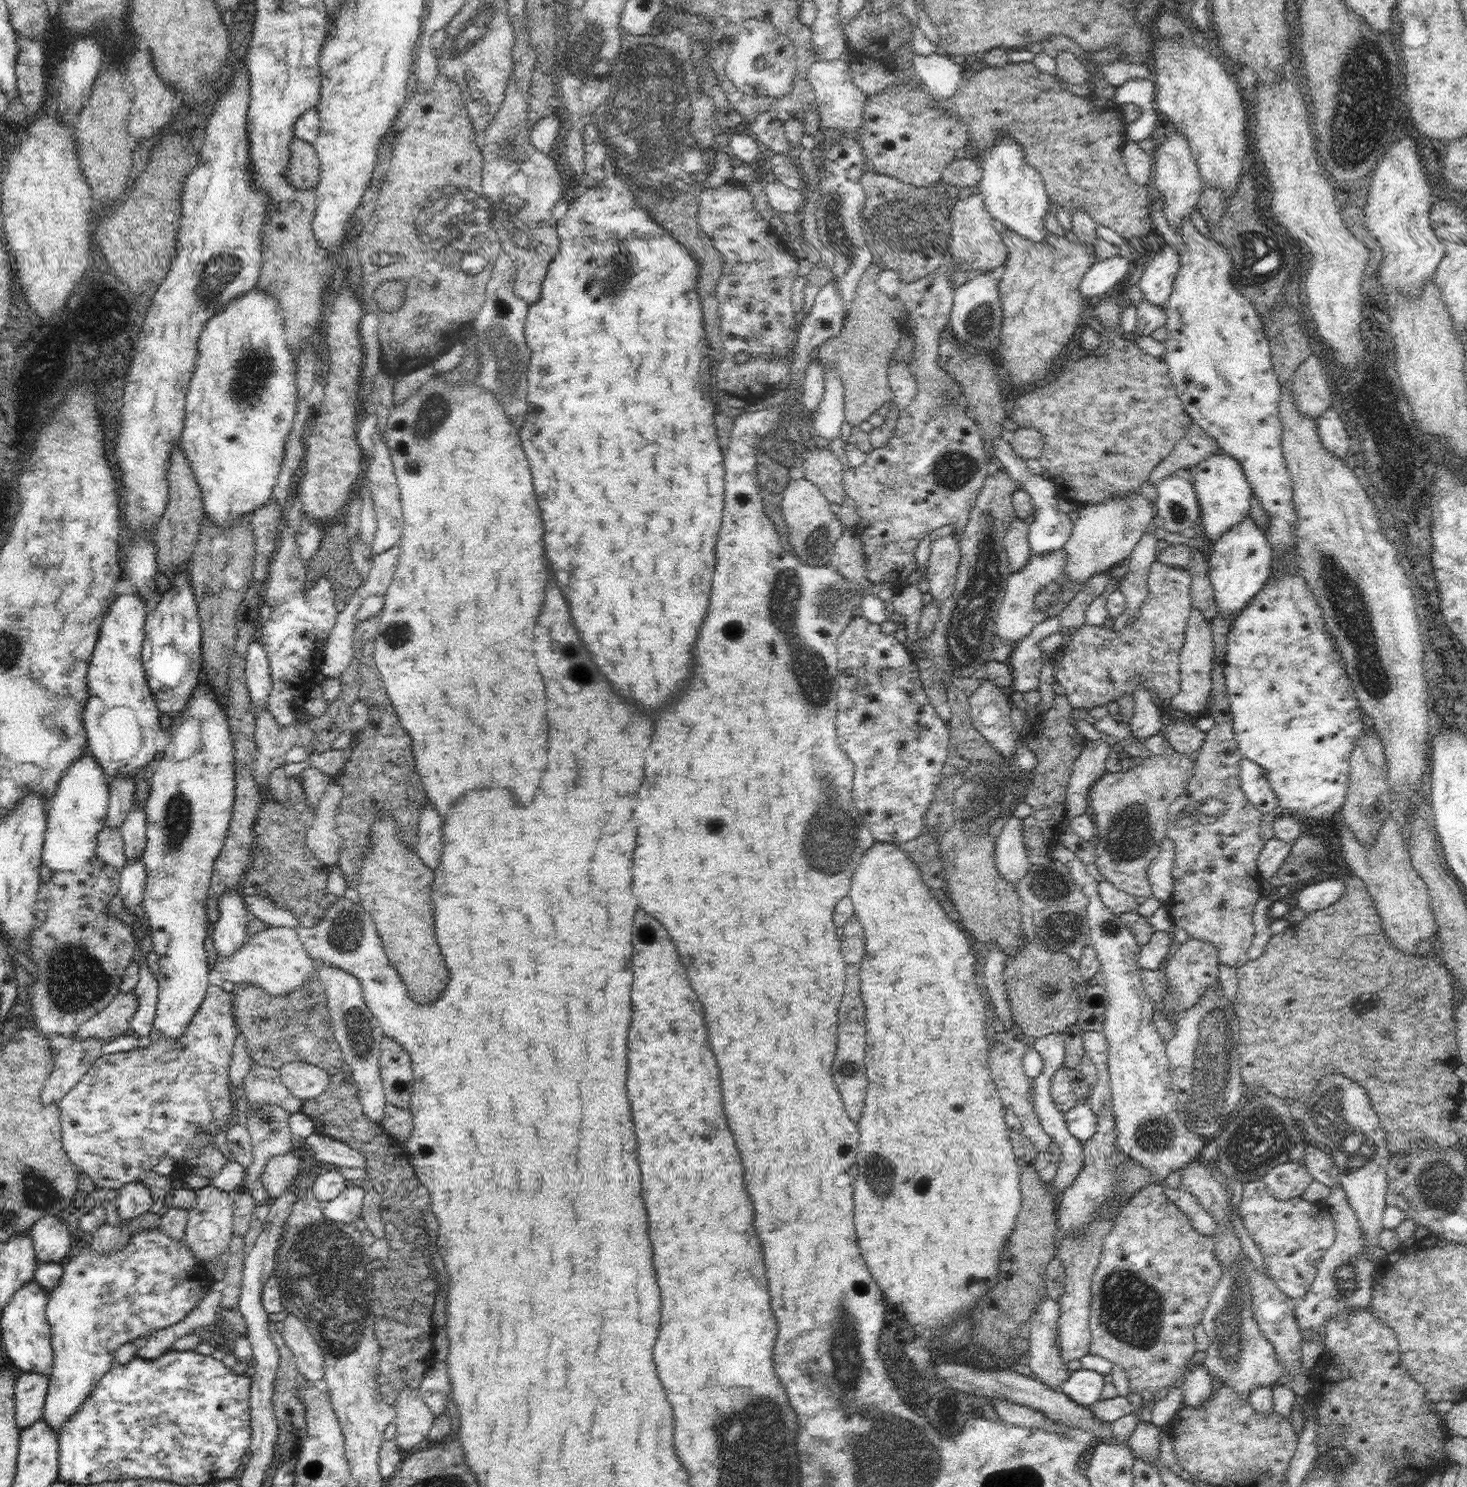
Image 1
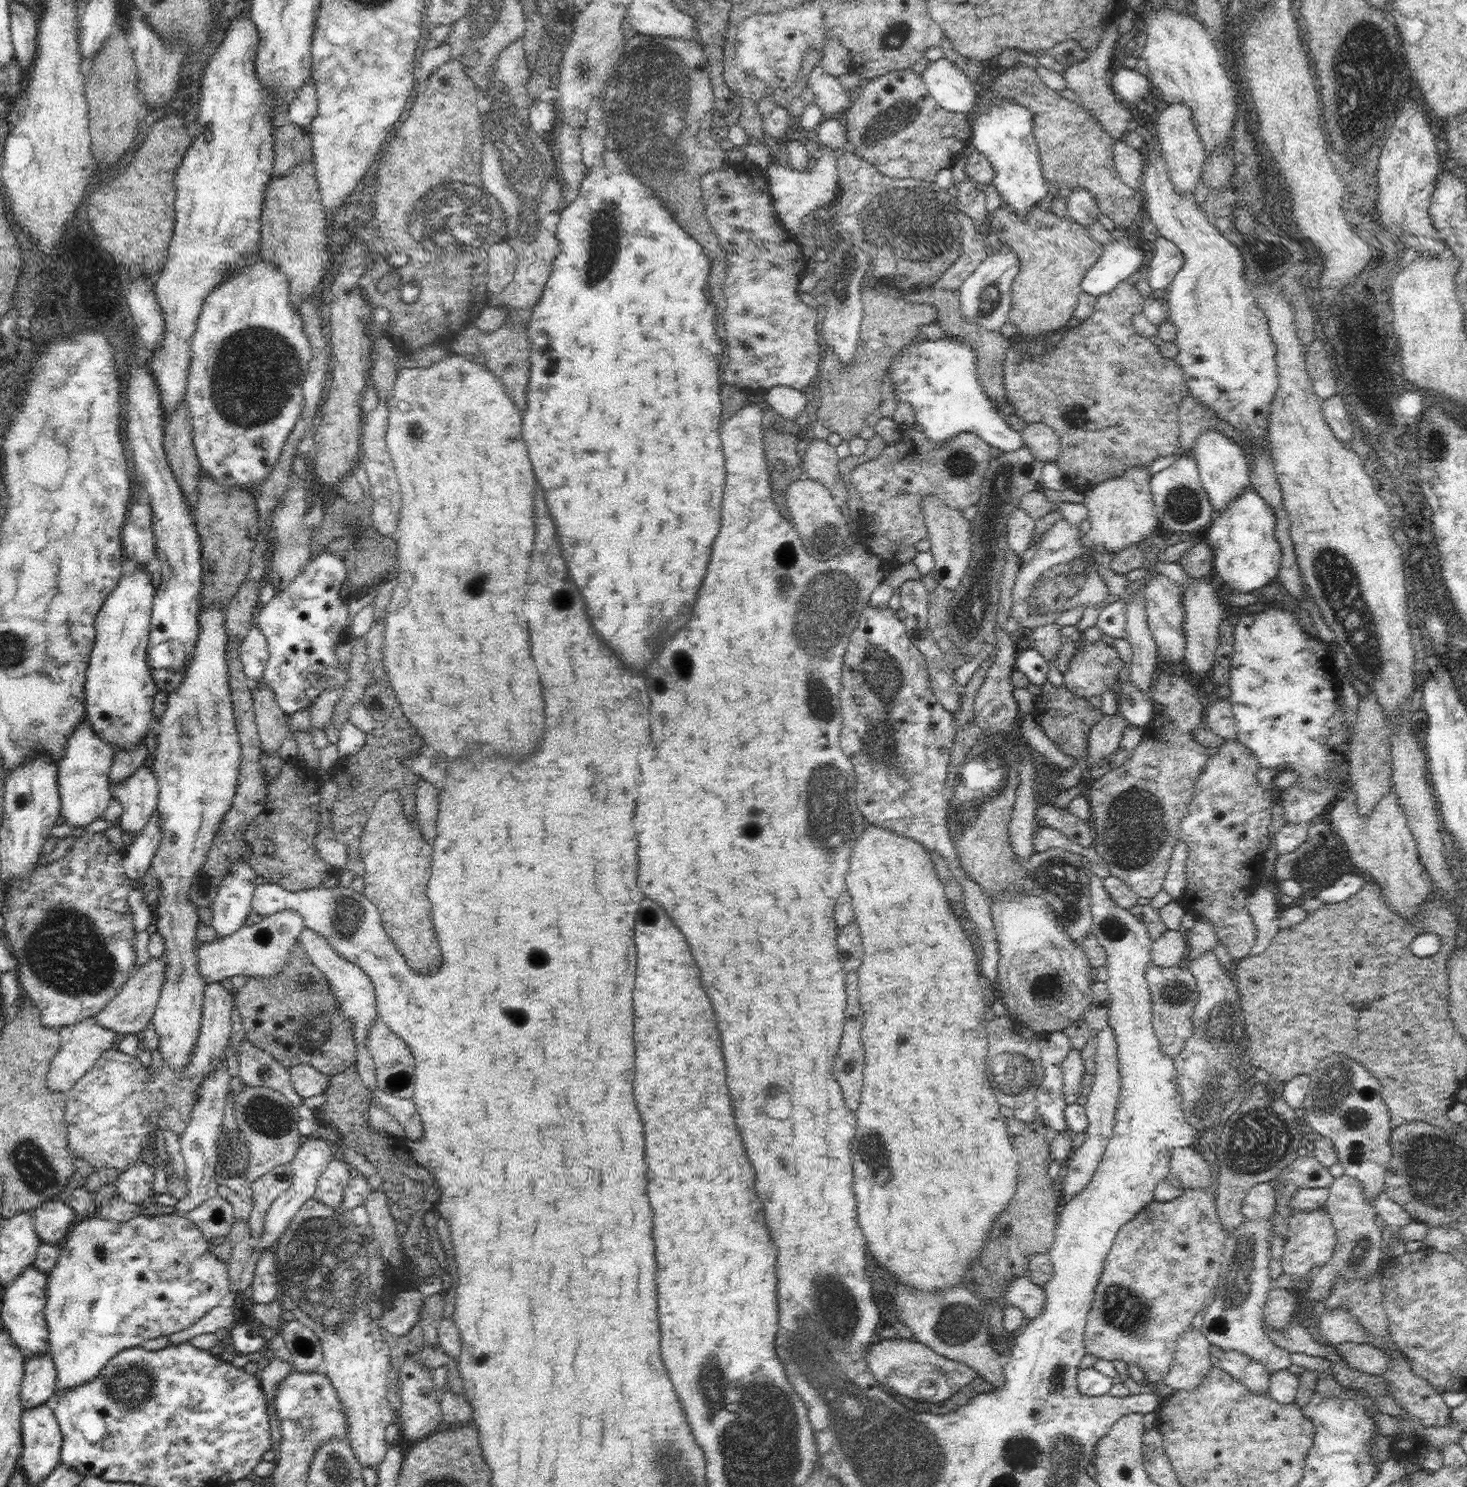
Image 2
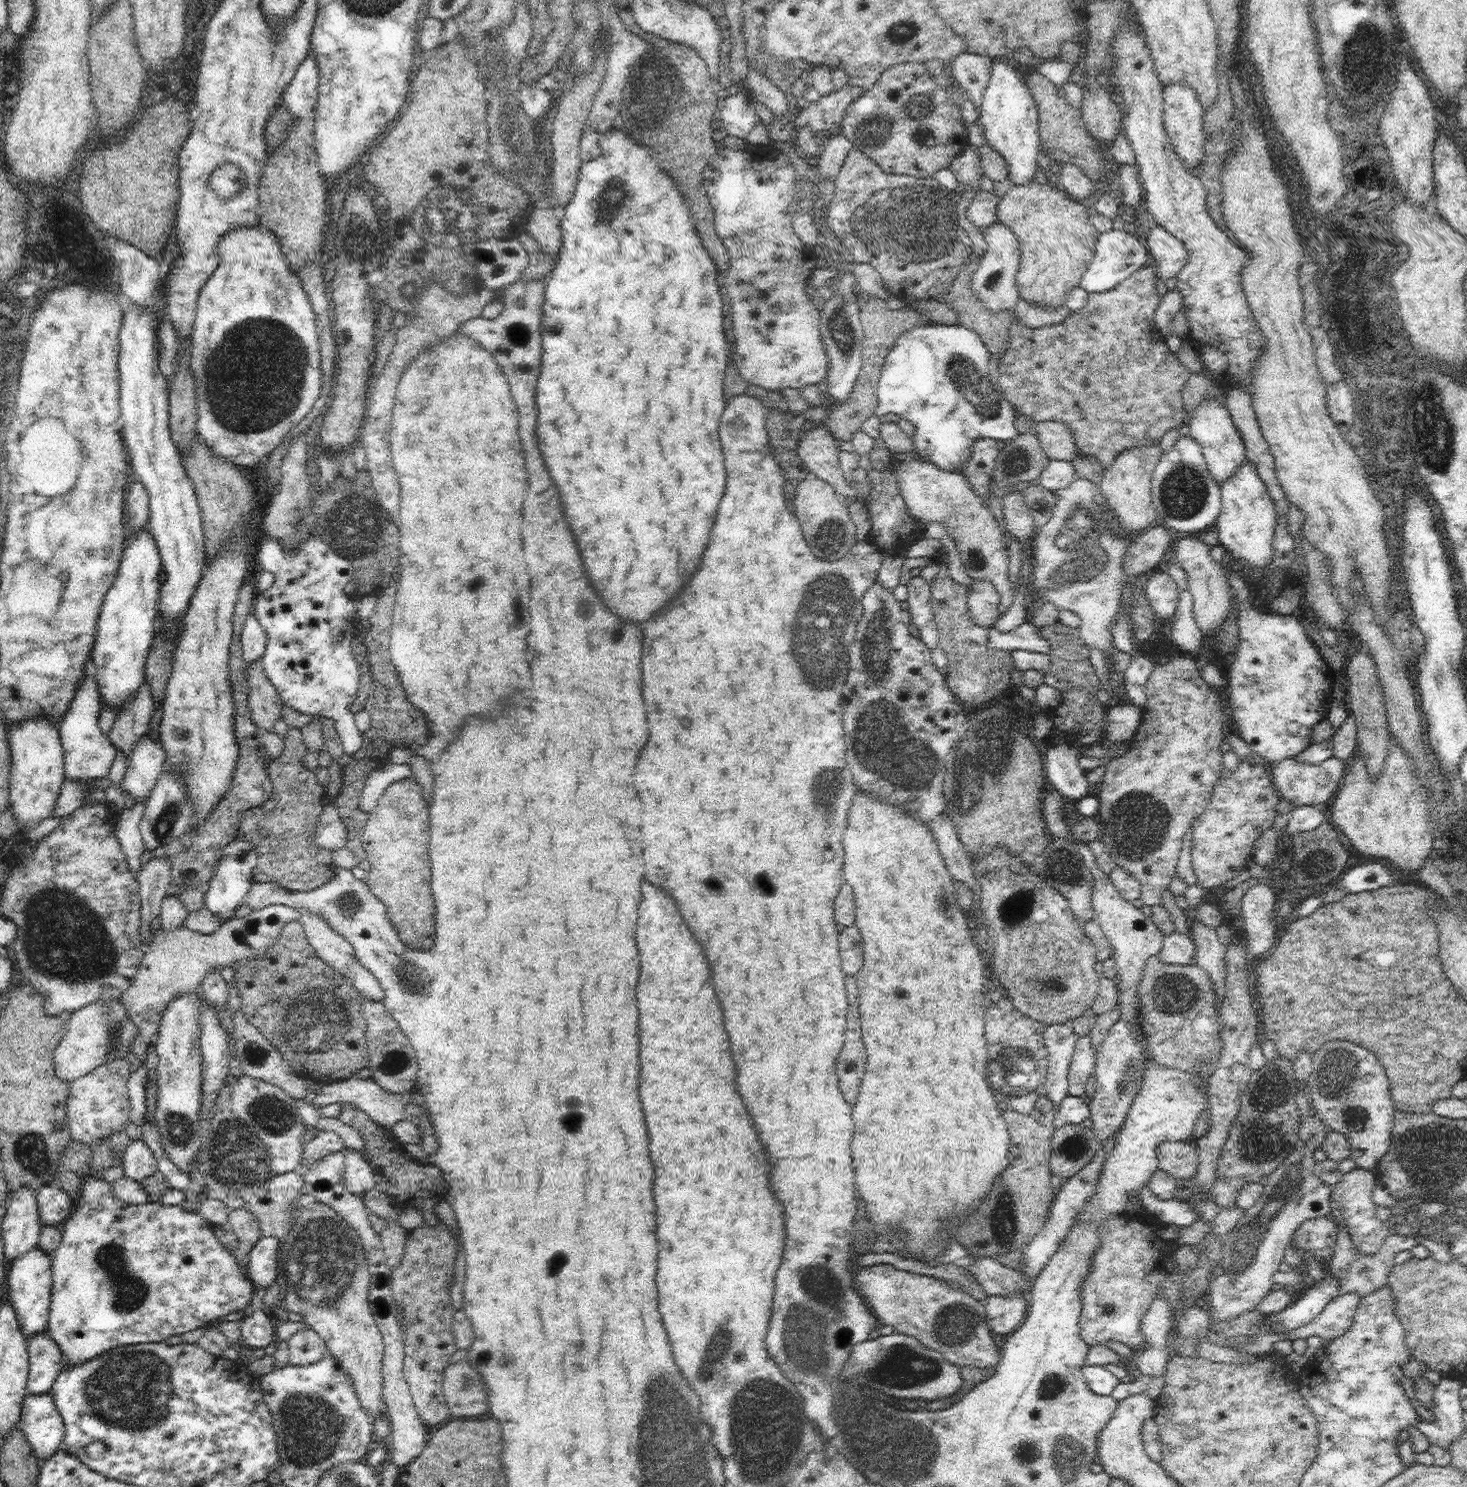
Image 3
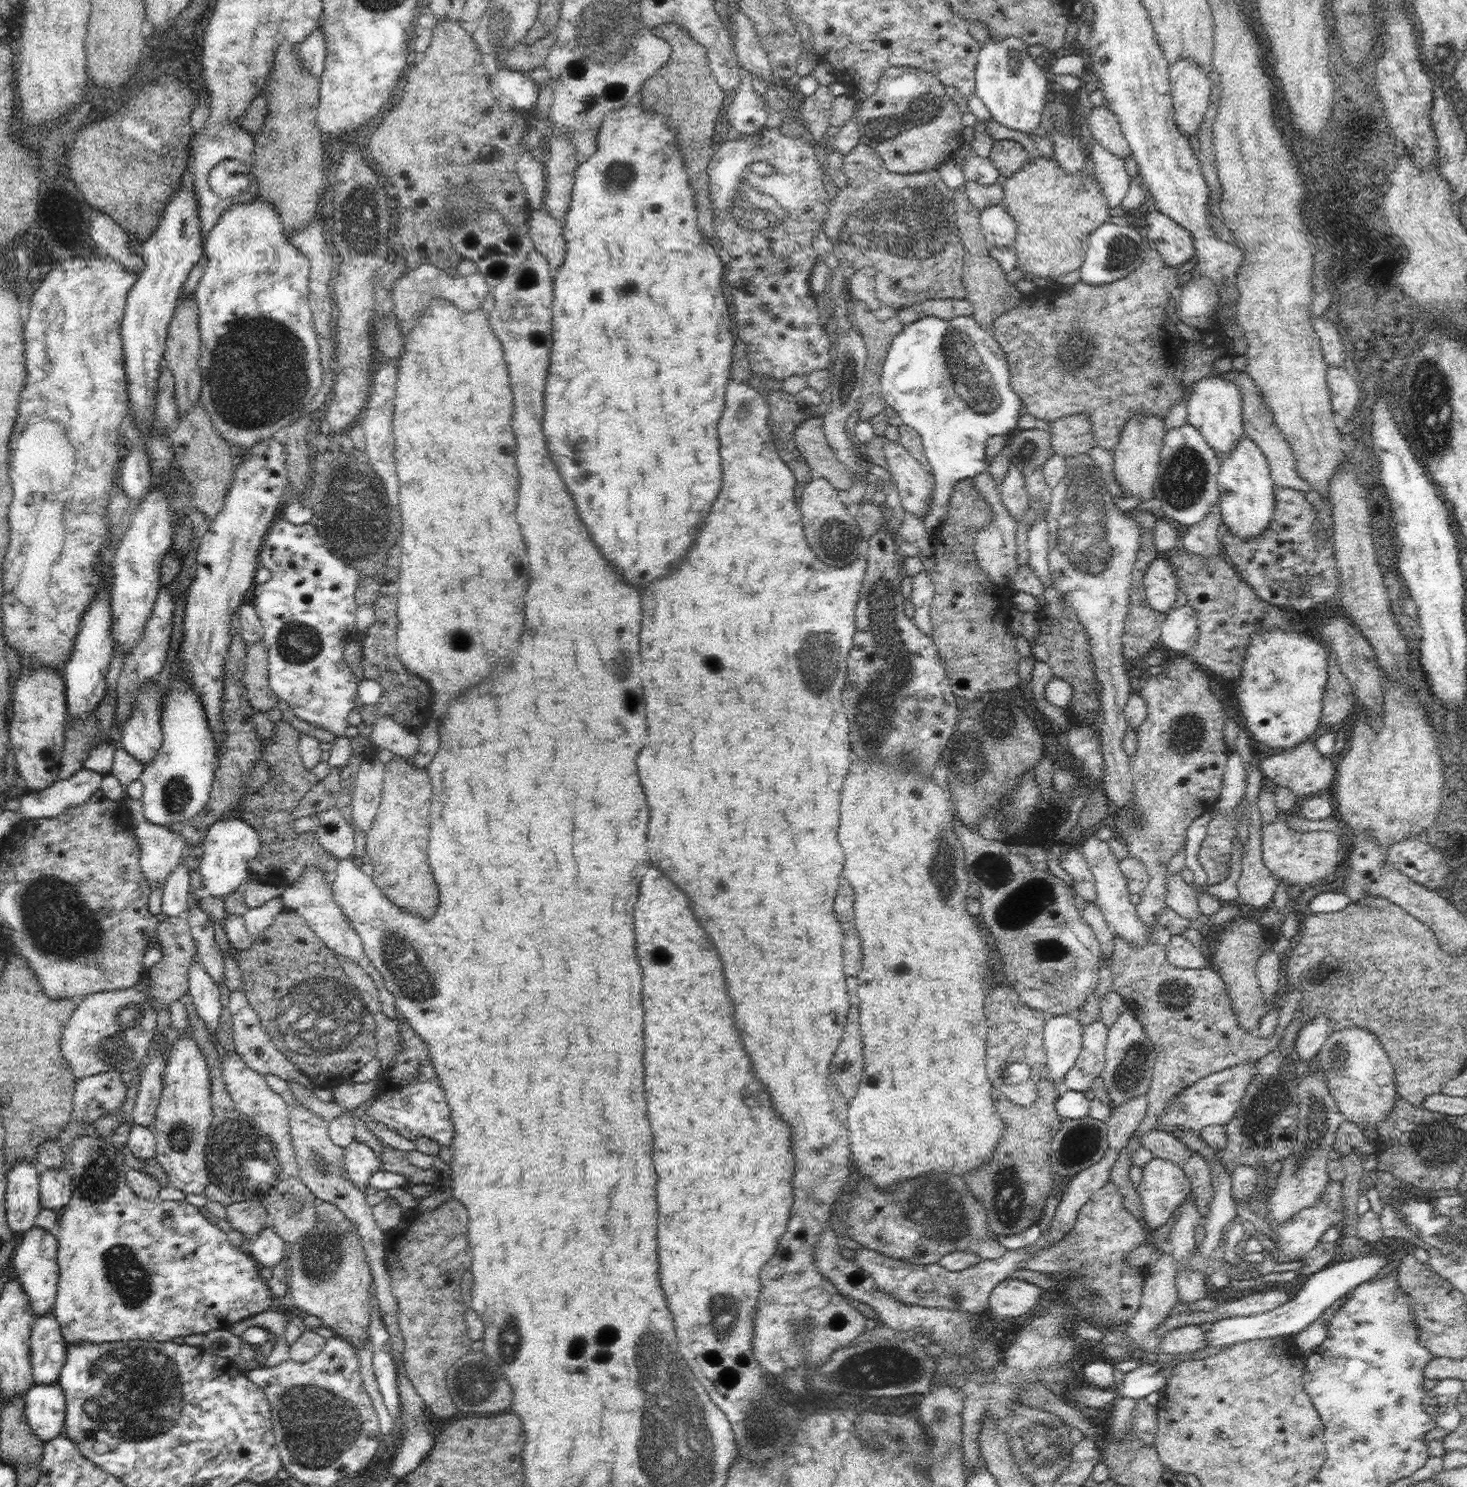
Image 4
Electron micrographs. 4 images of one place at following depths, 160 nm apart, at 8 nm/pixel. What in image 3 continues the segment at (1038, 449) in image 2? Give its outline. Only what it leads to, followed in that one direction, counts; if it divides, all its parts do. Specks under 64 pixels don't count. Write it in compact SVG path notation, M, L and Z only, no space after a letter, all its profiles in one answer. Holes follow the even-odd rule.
M1037 421L1034 426L1042 452L1049 460L1072 460L1080 455L1070 427L1064 422Z

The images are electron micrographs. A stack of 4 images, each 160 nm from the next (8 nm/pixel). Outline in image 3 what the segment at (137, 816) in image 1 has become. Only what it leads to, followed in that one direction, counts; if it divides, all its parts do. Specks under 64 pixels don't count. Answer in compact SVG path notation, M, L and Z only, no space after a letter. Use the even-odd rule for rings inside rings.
M143 736L134 745L127 768L121 781L122 790L129 792L134 802L144 802L145 806L160 775L166 771L166 749L159 738ZM66 778L61 786L61 794L58 795L57 805L53 812L54 817L63 817L72 814L77 808L83 806L85 798L93 789L102 789L105 791L111 787L112 781L107 778L99 778L80 782L79 780L70 780Z

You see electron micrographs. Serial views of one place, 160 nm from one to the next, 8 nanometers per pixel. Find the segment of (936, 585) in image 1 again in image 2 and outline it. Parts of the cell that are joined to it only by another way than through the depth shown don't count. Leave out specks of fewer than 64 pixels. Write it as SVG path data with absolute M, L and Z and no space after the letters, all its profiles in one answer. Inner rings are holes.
M928 495L920 504L922 504L922 512L928 530L929 536L927 538L930 540L930 545L932 545L931 551L935 560L930 575L937 583L943 584L948 590L955 591L971 559L971 521L964 519L962 511L952 511L950 507L946 507L944 502L940 501L938 497L934 497L934 495Z

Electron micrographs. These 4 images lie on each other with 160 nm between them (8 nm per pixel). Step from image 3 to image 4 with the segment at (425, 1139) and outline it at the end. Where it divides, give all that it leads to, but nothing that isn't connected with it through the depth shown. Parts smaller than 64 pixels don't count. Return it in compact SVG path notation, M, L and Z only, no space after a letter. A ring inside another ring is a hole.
M399 1016L398 1023L402 1033L402 1050L397 1052L393 1067L384 1077L379 1077L380 1085L378 1085L374 1096L376 1101L370 1105L364 1116L371 1116L373 1121L396 1130L400 1136L414 1142L419 1136L434 1139L440 1145L436 1158L450 1165L452 1151L449 1144L454 1136L454 1127L450 1120L450 1107L447 1105L444 1090L440 1087L440 1081L438 1081L438 1075L432 1064L426 1043L416 1036L408 1019Z

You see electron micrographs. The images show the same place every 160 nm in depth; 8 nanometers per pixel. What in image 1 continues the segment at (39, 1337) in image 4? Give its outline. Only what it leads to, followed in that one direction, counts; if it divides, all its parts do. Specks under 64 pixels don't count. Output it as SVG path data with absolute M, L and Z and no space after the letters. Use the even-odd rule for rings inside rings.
M24 1372L15 1380L15 1421L18 1429L32 1427L43 1418L48 1374Z

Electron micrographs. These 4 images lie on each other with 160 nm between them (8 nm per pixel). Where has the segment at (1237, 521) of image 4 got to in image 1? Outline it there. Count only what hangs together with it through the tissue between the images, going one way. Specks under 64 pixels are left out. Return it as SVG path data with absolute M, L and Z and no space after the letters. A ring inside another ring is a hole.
M1247 516L1240 524L1233 526L1228 533L1222 535L1216 543L1211 544L1211 556L1209 562L1209 579L1215 594L1215 605L1218 606L1218 615L1238 616L1251 600L1260 592L1266 584L1271 572L1271 558L1273 557L1272 545L1266 539L1266 530L1259 528L1254 519Z

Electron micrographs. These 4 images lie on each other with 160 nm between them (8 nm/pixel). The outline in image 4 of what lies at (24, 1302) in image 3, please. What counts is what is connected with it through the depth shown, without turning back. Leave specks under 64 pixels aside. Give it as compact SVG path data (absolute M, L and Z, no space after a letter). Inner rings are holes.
M35 1226L26 1232L16 1248L14 1256L14 1270L24 1292L30 1301L34 1318L53 1310L57 1295L57 1282L59 1279L59 1266L57 1263L58 1241L51 1231L44 1230L41 1226Z

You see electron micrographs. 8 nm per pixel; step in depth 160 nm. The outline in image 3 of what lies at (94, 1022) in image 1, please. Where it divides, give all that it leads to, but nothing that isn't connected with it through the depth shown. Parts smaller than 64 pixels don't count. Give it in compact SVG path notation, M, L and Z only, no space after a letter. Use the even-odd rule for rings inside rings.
M272 904L260 910L254 909L244 918L231 916L211 934L192 931L184 924L174 930L163 930L163 927L155 930L153 941L145 948L144 958L134 976L134 982L119 998L126 1009L126 1015L138 1029L138 1036L134 1039L131 1052L140 1059L141 1064L138 1063L136 1068L132 1068L132 1072L138 1070L146 1060L148 1045L155 1042L162 1012L170 1006L171 1000L180 994L197 992L206 973L214 969L233 967L238 961L264 957L268 953L268 948L272 947L279 937L282 927L288 921L300 918L298 909Z

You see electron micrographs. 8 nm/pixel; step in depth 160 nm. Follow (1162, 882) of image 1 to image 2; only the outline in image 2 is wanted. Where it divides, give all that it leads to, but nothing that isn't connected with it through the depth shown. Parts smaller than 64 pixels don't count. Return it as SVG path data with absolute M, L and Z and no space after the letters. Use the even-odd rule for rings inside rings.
M1180 840L1172 849L1169 867L1164 877L1161 890L1168 891L1173 900L1179 902L1181 896L1186 890L1185 866L1188 858L1187 844Z

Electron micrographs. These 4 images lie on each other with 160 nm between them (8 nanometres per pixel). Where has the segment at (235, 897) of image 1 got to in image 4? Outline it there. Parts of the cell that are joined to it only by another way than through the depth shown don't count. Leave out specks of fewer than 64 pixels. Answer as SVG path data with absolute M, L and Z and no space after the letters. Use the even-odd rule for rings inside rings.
M234 813L210 826L201 847L204 857L197 870L202 875L210 894L220 897L232 894L252 877L249 864L253 858L256 858L261 847L261 840L258 831L242 820L238 813Z

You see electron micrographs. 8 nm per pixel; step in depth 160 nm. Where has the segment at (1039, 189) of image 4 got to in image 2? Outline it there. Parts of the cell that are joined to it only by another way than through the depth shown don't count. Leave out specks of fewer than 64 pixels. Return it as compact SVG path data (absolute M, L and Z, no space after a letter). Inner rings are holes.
M1003 202L990 213L990 228L999 241L1015 252L1020 263L1018 275L1011 284L1009 310L1009 322L1016 326L1017 340L1066 327L1075 318L1082 280L1098 262L1102 246L1094 241L1087 227L1069 217L1058 217L1049 209L1042 211L1037 204L1031 208L1029 216L1022 219Z

